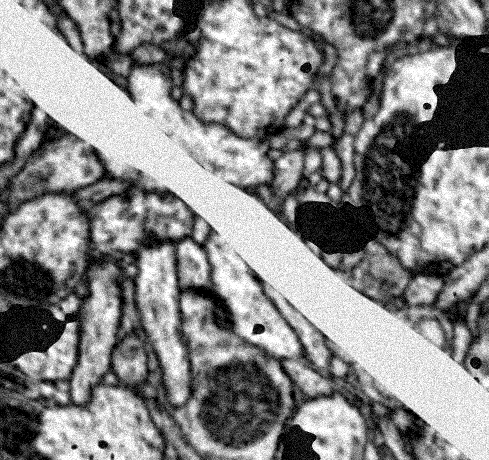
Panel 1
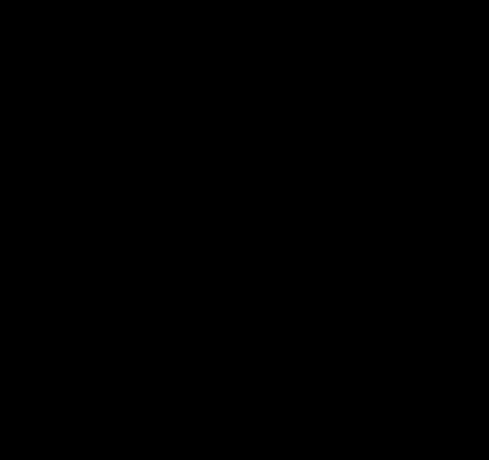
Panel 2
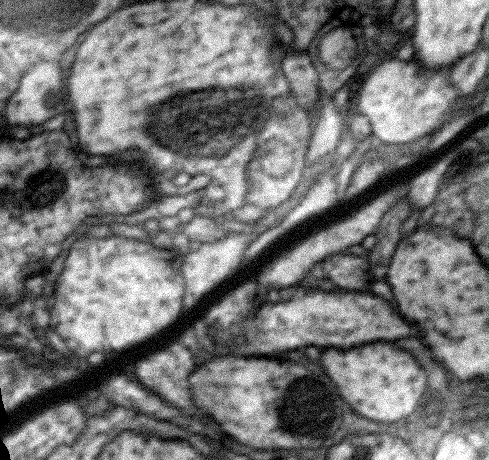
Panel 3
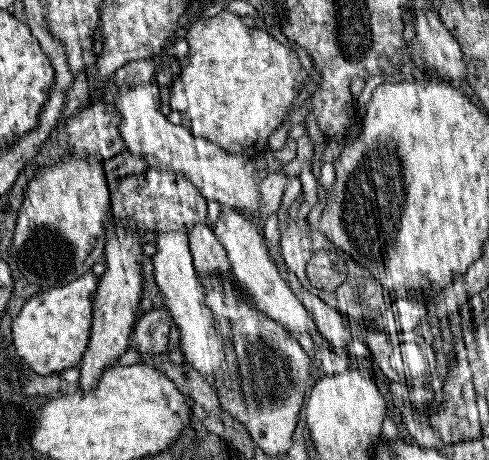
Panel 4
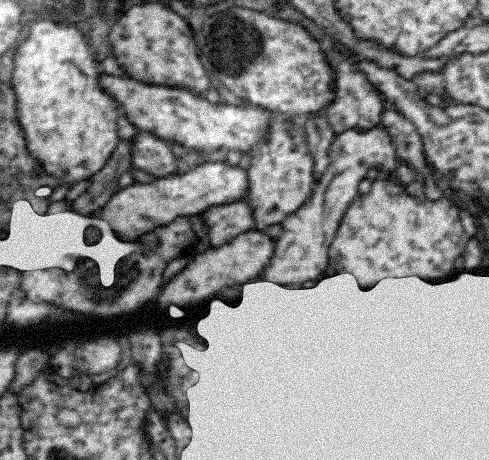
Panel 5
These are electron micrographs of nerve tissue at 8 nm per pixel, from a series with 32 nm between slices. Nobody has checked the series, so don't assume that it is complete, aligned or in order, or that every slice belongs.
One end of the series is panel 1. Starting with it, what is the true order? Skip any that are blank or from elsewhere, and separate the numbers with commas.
1, 4, 5, 3

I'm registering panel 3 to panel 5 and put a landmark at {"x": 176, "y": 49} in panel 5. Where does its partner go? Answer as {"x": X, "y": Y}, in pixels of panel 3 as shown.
{"x": 359, "y": 385}

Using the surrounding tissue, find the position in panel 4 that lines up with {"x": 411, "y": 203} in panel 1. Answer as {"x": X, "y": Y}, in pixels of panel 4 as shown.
{"x": 397, "y": 221}

